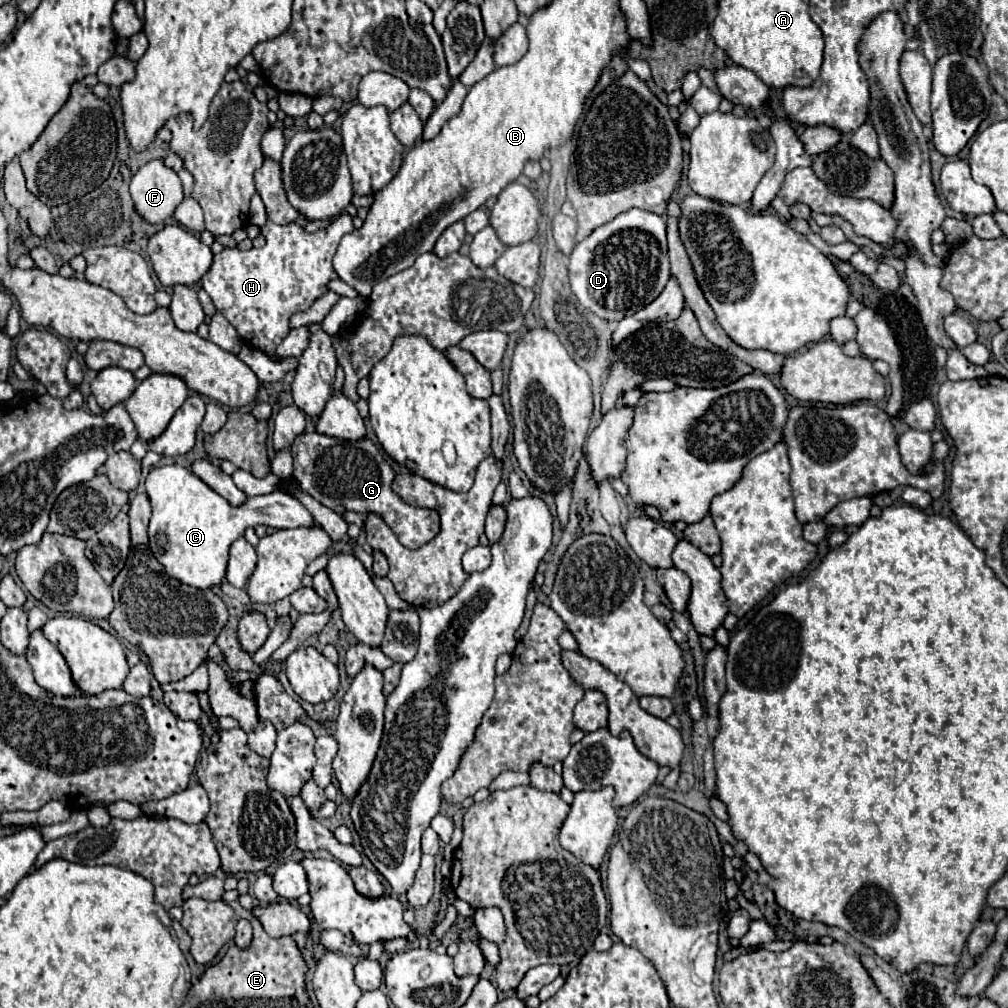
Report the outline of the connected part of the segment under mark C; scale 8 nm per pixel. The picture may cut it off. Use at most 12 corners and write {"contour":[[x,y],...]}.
{"contour":[[180,465],[146,477],[166,575],[210,589],[246,527],[318,525],[282,491],[232,507]]}

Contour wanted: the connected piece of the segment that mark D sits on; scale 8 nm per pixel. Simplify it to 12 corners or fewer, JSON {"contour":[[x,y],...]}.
{"contour":[[630,209],[570,255],[570,287],[602,319],[670,279],[666,219]]}

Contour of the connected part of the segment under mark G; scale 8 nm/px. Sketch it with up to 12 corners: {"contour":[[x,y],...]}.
{"contour":[[302,433],[294,477],[334,513],[378,515],[408,549],[440,529],[392,491],[370,441]]}

